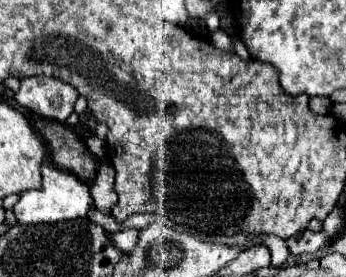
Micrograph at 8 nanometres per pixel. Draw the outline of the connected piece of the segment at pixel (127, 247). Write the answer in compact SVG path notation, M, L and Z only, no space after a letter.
M123 230L123 232L111 234L111 236L113 236L115 246L119 246L119 248L125 250L125 252L135 250L135 246L137 246L137 242L139 242L139 230Z

